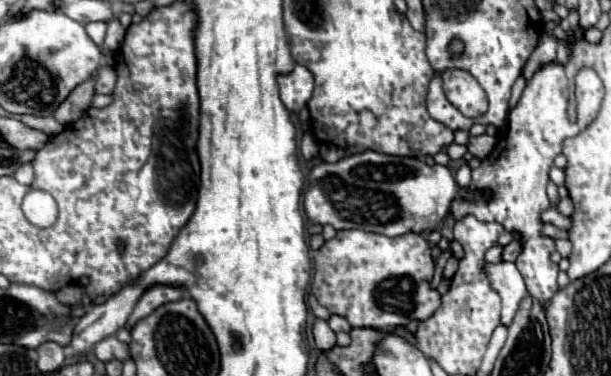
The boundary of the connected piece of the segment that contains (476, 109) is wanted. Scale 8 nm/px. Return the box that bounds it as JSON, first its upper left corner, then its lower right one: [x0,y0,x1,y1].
[441,69,485,117]

